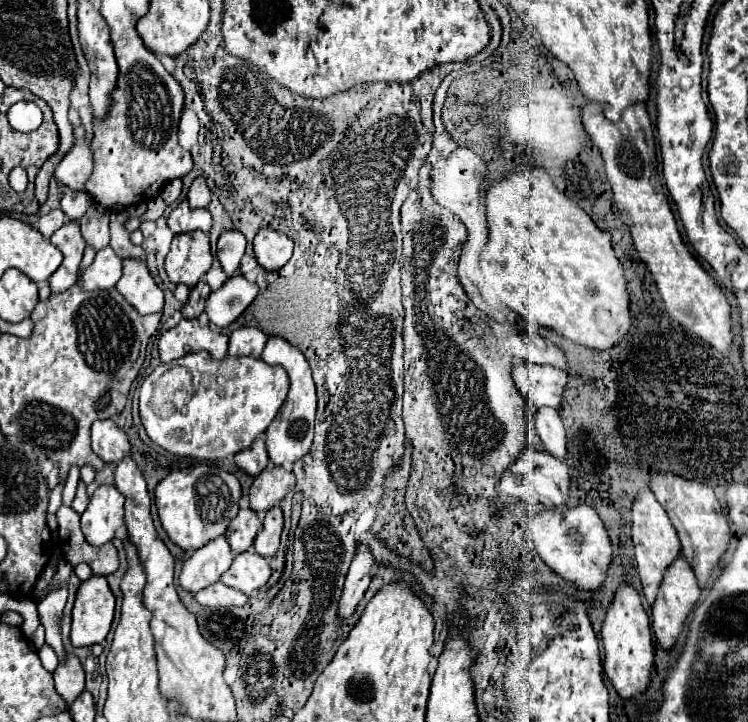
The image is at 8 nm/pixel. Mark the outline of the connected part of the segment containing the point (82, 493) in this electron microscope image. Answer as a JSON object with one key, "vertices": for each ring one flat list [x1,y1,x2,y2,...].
{"vertices":[[80,480,78,483,78,487,77,487,77,492,76,492,76,496,75,499,71,505,71,507,78,513,78,514,82,514,89,503,89,497,87,495,86,492,86,485]]}

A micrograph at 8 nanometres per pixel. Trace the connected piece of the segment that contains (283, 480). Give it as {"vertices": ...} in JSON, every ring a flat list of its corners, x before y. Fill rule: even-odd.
{"vertices":[[267,467,261,475,255,477,249,499,255,513,267,513,271,507,279,505,281,499,291,493,295,487,295,475,283,467]]}

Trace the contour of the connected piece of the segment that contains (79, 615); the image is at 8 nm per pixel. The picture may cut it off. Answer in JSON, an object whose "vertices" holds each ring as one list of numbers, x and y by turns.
{"vertices":[[91,577,81,583,73,607,71,645,91,647,103,643,115,613,115,597,105,577]]}

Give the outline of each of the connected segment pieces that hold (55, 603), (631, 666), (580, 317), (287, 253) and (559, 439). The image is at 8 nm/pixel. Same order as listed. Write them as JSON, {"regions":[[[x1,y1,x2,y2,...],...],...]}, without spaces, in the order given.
{"regions":[[[61,587,61,589,53,591,51,595,47,595,37,605,41,625,45,627,45,641,57,653,61,665,67,659,67,653,63,649,63,643,61,643,61,615,63,615,65,601,67,601,67,587]],[[623,585,617,593,613,603,609,605,605,623,603,623,603,671,609,677,611,685,623,699,633,699,639,693,645,693,651,683,651,667,653,667,653,641,651,641,651,627,649,617,641,607,641,599,637,591,629,585]],[[523,167,521,171,493,183,485,197,489,241,481,255,481,273,487,287,491,287,499,303,513,309,527,323,537,323,573,343,597,351,619,345,631,329,631,301,623,267,611,247,611,235,601,231,575,201,559,193,543,169]],[[263,227,253,239,253,249,257,263,267,271,275,271,291,259,293,241,285,233]],[[549,407,537,409,535,427,539,431,539,437,543,441,545,451,563,461,567,455,567,433,565,433,563,421,559,419,557,411,549,409]]]}

